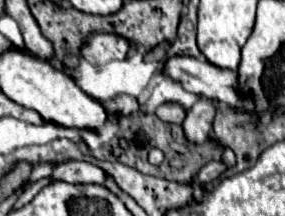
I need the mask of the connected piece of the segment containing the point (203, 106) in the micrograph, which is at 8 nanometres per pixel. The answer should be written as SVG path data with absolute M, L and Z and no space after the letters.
M199 98L193 108L187 110L187 118L183 122L183 130L187 140L193 140L197 144L205 142L211 136L213 130L213 120L215 120L217 106L213 100Z

